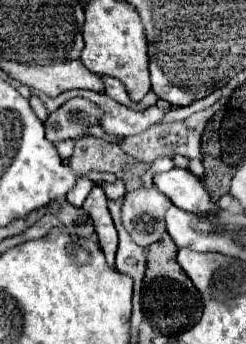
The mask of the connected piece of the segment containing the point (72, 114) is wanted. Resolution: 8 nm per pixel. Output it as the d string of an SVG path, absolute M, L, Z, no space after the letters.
M73 97L53 111L45 125L45 137L51 143L65 139L81 139L87 135L87 129L99 125L101 107L83 97Z

